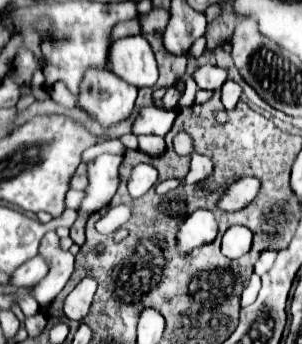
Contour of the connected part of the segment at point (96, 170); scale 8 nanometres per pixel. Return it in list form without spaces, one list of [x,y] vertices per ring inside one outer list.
[[[101,154],[89,162],[89,186],[85,190],[87,198],[79,206],[79,212],[97,212],[111,202],[113,194],[121,184],[119,180],[121,162],[123,156],[111,154]]]

